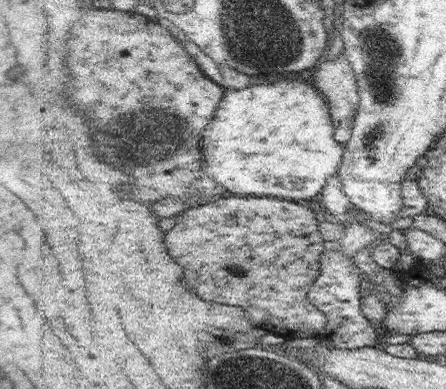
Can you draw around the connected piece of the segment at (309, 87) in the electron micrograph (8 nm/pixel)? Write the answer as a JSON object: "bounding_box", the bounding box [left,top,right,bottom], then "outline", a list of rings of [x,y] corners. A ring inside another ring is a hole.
{"bounding_box":[202,50,362,223],"outline":[[[346,50],[341,53],[335,60],[322,62],[319,65],[319,72],[317,74],[309,74],[309,78],[303,78],[301,80],[283,80],[279,84],[263,84],[261,86],[249,86],[247,90],[234,90],[226,89],[227,96],[224,96],[225,100],[222,100],[223,108],[219,108],[219,114],[221,114],[221,120],[219,116],[214,118],[215,124],[211,124],[211,128],[207,127],[202,142],[204,157],[203,166],[209,174],[221,184],[224,190],[234,192],[240,196],[274,196],[275,198],[281,198],[283,200],[293,199],[305,200],[305,198],[319,198],[323,200],[327,206],[329,206],[329,214],[333,214],[331,218],[334,218],[338,222],[347,223],[352,221],[352,208],[355,206],[354,202],[347,196],[344,189],[344,182],[341,173],[342,163],[345,161],[346,148],[348,142],[353,138],[354,130],[356,127],[357,117],[360,111],[362,103],[359,82],[357,82],[357,74],[353,70],[353,63],[349,58]]]}

